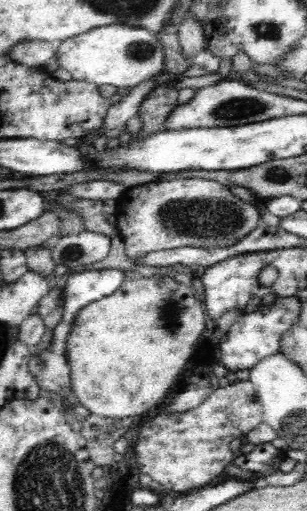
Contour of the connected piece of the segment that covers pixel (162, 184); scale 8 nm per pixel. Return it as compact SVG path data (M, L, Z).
M165 179L128 188L119 199L116 212L119 236L125 243L125 255L135 262L137 258L171 249L193 248L223 248L235 245L251 230L257 228L261 213L254 205L234 196L224 183L212 179Z

